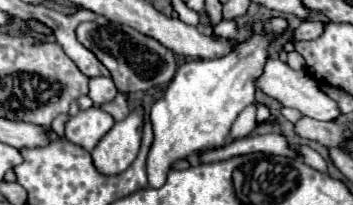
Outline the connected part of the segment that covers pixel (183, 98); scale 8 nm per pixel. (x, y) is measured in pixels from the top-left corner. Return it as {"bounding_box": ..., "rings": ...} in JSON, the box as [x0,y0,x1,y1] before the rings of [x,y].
{"bounding_box":[148,18,288,188],"rings":[[[268,18],[260,34],[238,42],[230,54],[214,60],[190,60],[176,70],[164,96],[152,106],[150,120],[154,128],[154,144],[148,154],[148,184],[158,188],[166,182],[170,164],[200,150],[226,144],[228,132],[236,116],[254,102],[256,80],[262,76],[264,64],[270,58],[270,44],[288,32],[286,18]]]}

